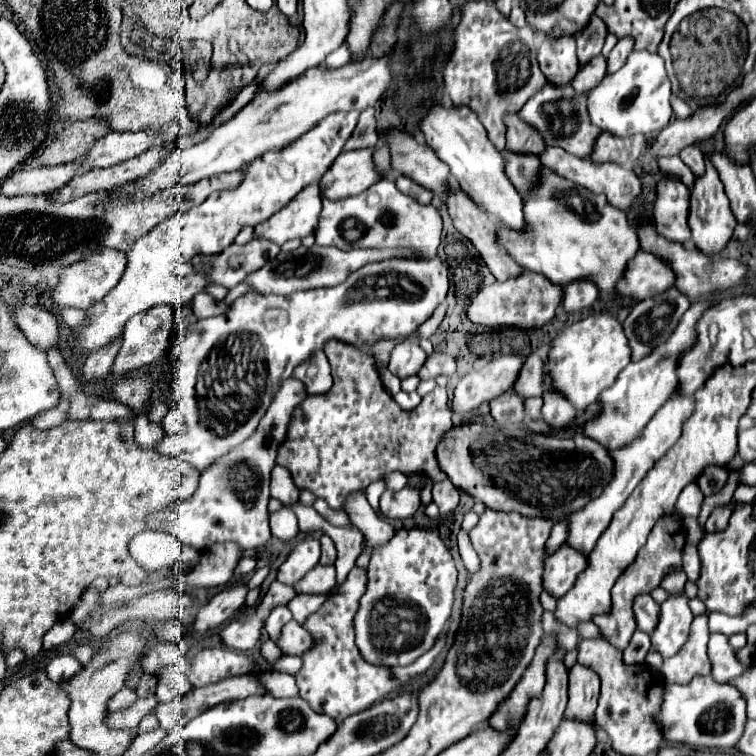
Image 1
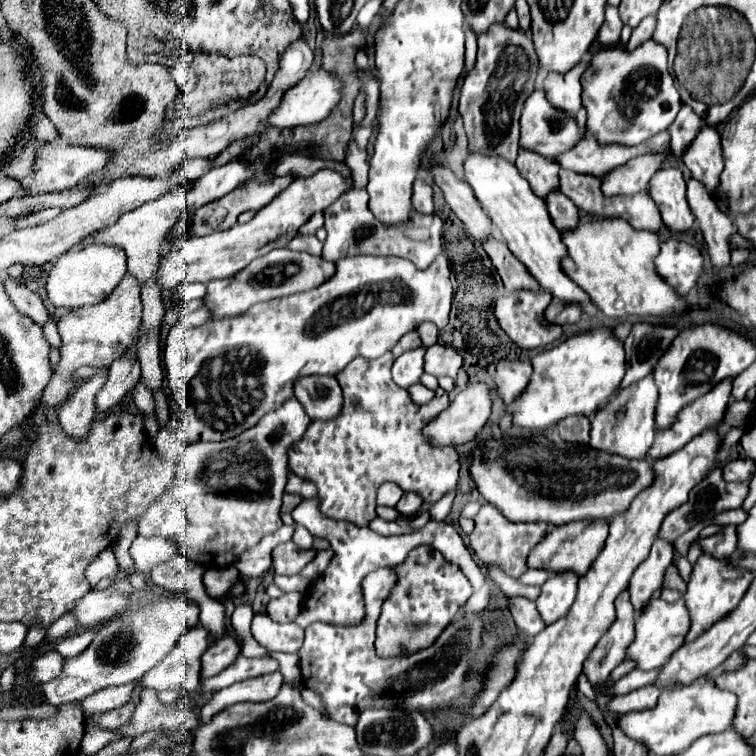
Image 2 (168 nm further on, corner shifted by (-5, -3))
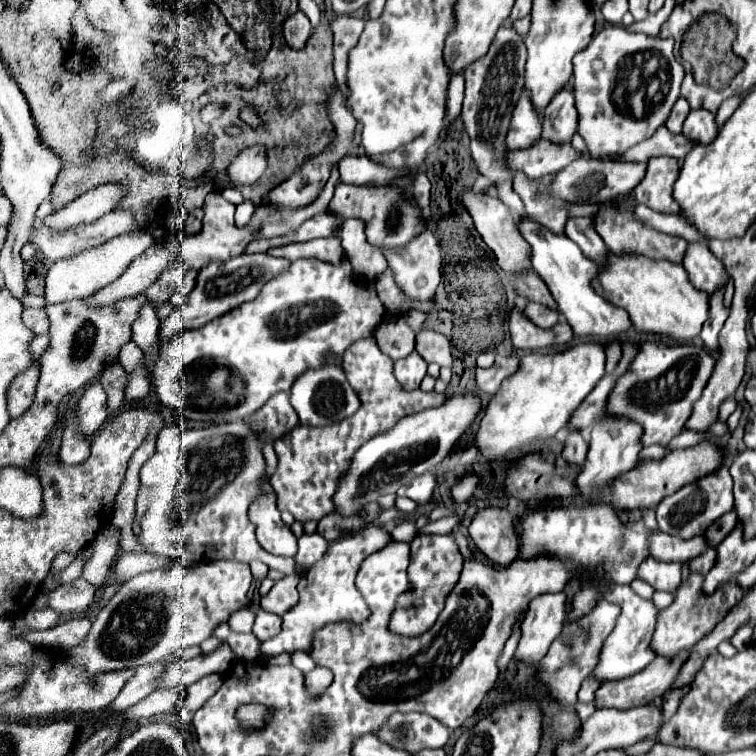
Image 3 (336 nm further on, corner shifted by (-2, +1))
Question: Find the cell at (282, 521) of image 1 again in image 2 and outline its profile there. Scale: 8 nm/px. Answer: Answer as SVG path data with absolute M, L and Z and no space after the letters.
M295 526L295 534L293 534L293 542L299 546L299 548L311 548L313 546L313 536L303 528L303 526Z

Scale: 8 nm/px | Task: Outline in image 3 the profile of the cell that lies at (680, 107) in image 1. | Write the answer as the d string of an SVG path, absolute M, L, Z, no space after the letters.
M678 98L678 102L674 104L674 108L672 108L672 112L670 112L668 120L666 120L666 128L668 128L670 132L674 132L674 134L682 132L682 124L684 124L688 112L690 112L688 102L686 102L684 98Z

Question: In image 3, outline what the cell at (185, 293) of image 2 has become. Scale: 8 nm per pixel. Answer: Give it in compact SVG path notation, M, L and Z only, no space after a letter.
M176 258L158 276L158 280L150 288L146 288L142 294L154 304L162 304L162 302L168 302L174 292L182 292L184 296L188 296L194 284L196 284L196 270L186 268L184 260Z

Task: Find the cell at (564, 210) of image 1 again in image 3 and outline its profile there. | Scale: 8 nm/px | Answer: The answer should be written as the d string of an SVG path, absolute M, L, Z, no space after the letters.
M612 256L612 268L600 268L596 290L614 306L624 308L640 334L658 334L690 342L700 334L702 324L710 316L708 292L692 286L684 266L668 264L668 260L640 260L634 256L624 260Z

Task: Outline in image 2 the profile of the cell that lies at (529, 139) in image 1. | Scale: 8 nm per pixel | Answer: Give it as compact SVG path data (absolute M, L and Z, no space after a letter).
M519 150L519 156L515 160L515 166L519 168L521 176L529 182L531 190L537 196L545 196L551 188L559 186L559 164L555 158L541 156L531 150Z

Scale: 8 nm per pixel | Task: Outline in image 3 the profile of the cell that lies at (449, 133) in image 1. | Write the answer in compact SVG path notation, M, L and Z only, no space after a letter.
M532 220L518 222L520 234L528 244L532 246L532 268L540 274L540 278L546 280L554 300L558 302L560 314L568 320L576 336L596 336L600 340L612 340L620 338L624 332L632 328L628 312L622 308L616 308L608 300L604 300L592 286L592 282L598 276L596 264L592 260L584 258L580 248L566 236L552 236L550 232L544 232L540 224L532 224Z

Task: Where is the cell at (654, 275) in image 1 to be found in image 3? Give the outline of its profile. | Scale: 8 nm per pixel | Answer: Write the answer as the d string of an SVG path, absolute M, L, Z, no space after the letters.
M700 242L688 246L688 256L684 256L684 268L688 268L692 284L696 284L696 288L704 288L708 294L722 290L730 282L724 264L708 250L706 244Z

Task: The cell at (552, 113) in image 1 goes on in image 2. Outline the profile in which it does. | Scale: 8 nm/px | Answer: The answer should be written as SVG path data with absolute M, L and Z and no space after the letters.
M535 90L527 98L523 114L521 114L521 148L527 148L527 150L539 152L543 156L555 158L557 154L563 154L563 152L571 150L571 148L575 148L575 144L583 140L585 132L587 132L585 128L579 128L579 124L575 120L575 114L565 112L561 108L555 108L547 100L543 90Z

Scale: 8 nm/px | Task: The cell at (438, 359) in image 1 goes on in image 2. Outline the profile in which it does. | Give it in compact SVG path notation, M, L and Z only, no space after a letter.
M429 346L425 352L425 372L433 376L451 376L455 378L463 360L451 346Z

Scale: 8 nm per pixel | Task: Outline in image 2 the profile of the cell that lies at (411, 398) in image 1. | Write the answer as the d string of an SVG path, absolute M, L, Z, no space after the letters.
M413 384L413 386L409 386L407 390L409 390L409 394L411 394L411 402L413 402L413 404L427 404L427 402L435 396L435 392L427 390L423 384Z

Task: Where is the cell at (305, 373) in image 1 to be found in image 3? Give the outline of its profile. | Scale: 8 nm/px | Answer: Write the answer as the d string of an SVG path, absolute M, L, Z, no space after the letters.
M312 368L300 374L290 390L290 404L296 410L300 424L306 426L326 426L334 422L342 422L352 416L360 408L360 398L356 390L348 384L342 368Z

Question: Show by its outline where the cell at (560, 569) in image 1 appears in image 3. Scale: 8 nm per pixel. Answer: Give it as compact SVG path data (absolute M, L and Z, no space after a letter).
M564 592L544 594L532 600L520 624L520 642L514 652L516 662L538 664L564 626Z

